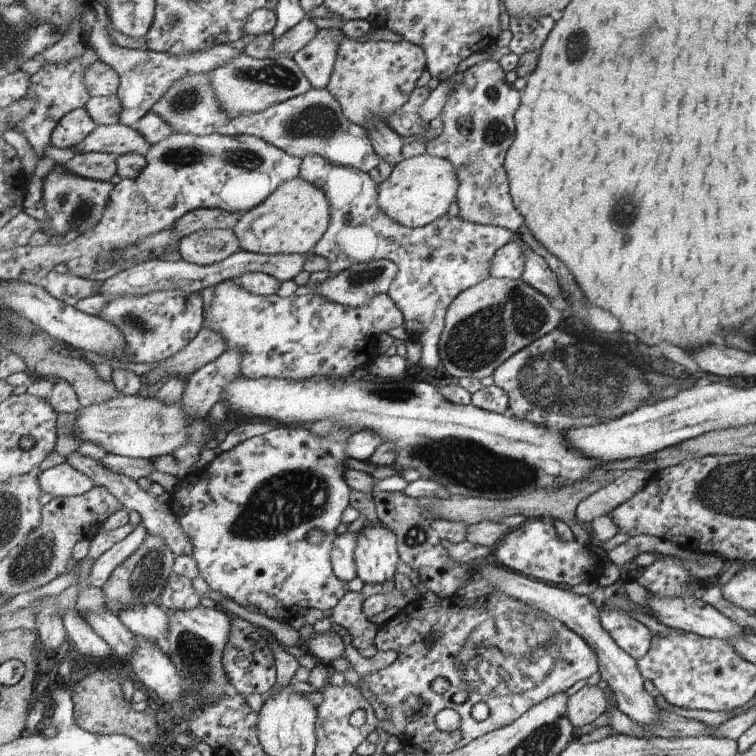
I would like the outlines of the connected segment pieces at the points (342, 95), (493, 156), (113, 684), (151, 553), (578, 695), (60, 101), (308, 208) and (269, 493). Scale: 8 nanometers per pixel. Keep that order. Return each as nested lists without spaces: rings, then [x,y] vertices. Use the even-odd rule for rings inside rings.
[[[345,37],[337,54],[336,68],[327,86],[329,92],[344,107],[345,114],[361,127],[367,126],[369,118],[391,114],[409,102],[421,74],[425,72],[427,57],[425,50],[402,39],[398,42],[361,40]]]
[[[492,59],[453,74],[447,80],[453,84],[453,92],[440,115],[442,133],[424,143],[425,153],[450,160],[457,170],[461,218],[477,224],[505,226],[517,234],[525,224],[525,216],[513,202],[505,161],[517,138],[516,112],[520,109],[522,97],[513,83],[507,82],[505,74],[500,61]]]
[[[93,672],[80,680],[73,689],[72,698],[75,705],[75,720],[86,731],[108,735],[129,734],[141,746],[151,746],[157,742],[157,732],[161,722],[155,712],[142,711],[141,714],[133,710],[131,698],[126,698],[119,683],[119,676],[115,672]]]
[[[150,534],[143,542],[143,546],[118,566],[111,574],[111,578],[107,580],[107,584],[101,587],[113,612],[118,614],[121,609],[128,608],[129,605],[159,603],[164,587],[172,577],[176,557],[177,555],[169,548],[163,536]]]
[[[586,684],[569,697],[569,718],[576,728],[585,726],[595,722],[611,705],[607,694],[599,686]]]
[[[90,46],[87,52],[81,54],[81,56],[58,64],[50,61],[49,66],[45,66],[43,70],[39,70],[37,74],[32,75],[32,85],[27,95],[37,100],[37,106],[25,120],[21,120],[21,124],[15,126],[15,129],[21,130],[27,136],[29,144],[39,158],[44,156],[43,152],[47,150],[47,147],[52,146],[52,134],[59,121],[72,110],[85,107],[89,102],[92,96],[85,86],[83,74],[87,72],[87,68],[91,64],[95,64],[95,60],[99,59],[99,53]]]
[[[299,176],[285,182],[265,202],[245,212],[234,230],[241,248],[246,251],[269,255],[310,254],[328,231],[332,215],[324,190]]]
[[[285,425],[266,432],[263,435],[251,437],[246,441],[237,443],[234,447],[223,451],[217,455],[208,466],[198,473],[195,482],[189,482],[186,486],[175,486],[170,495],[169,507],[173,515],[177,517],[179,525],[185,534],[189,536],[193,544],[193,556],[196,561],[199,576],[204,579],[208,586],[220,592],[223,596],[233,599],[239,605],[251,611],[262,613],[269,618],[281,622],[287,622],[295,618],[301,610],[333,610],[347,594],[349,594],[349,582],[341,580],[333,570],[332,552],[338,537],[337,528],[341,524],[343,512],[349,506],[349,492],[351,488],[345,482],[345,472],[349,470],[347,460],[353,458],[349,456],[349,442],[357,430],[351,428],[333,428],[328,434],[319,435],[311,431],[307,425]],[[310,530],[320,530],[323,532],[323,540],[317,544],[307,542],[307,534]]]

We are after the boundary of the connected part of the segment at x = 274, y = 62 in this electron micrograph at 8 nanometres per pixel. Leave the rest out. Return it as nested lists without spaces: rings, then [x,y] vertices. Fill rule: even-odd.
[[[243,52],[229,64],[209,73],[209,80],[217,91],[221,108],[227,110],[231,118],[239,118],[243,114],[265,112],[271,106],[283,104],[313,88],[311,80],[301,70],[300,63],[290,55],[282,55],[273,59],[253,59]]]

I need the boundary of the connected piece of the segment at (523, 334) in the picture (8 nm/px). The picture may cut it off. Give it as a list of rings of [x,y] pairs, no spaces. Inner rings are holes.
[[[489,277],[471,287],[448,308],[446,326],[440,338],[444,370],[455,378],[471,376],[481,380],[493,376],[497,368],[514,354],[551,334],[563,320],[561,310],[553,308],[548,296],[522,279]]]

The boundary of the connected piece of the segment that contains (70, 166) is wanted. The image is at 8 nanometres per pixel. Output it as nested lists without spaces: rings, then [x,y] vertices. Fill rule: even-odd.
[[[77,152],[63,164],[63,170],[89,179],[108,181],[118,174],[117,157],[111,153]]]

